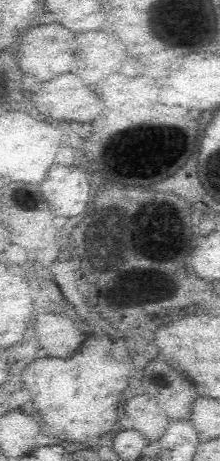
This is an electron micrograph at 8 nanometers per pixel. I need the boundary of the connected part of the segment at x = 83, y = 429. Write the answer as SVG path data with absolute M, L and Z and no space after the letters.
M88 337L88 339L82 343L82 347L76 351L76 355L74 355L72 359L68 359L68 361L62 361L62 359L38 359L38 361L34 361L32 365L26 367L26 371L24 371L24 375L21 375L22 379L20 380L22 385L24 385L24 389L30 392L30 400L34 401L33 407L36 409L36 412L38 412L38 416L42 417L40 421L49 429L50 433L64 437L64 441L81 444L88 441L94 442L100 437L110 434L114 431L117 422L121 421L123 403L125 398L132 392L134 386L131 379L128 379L131 365L132 363L130 363L130 359L128 359L128 353L126 353L126 347L124 347L122 341L112 341L112 339L108 339L108 337L100 337L100 339Z

